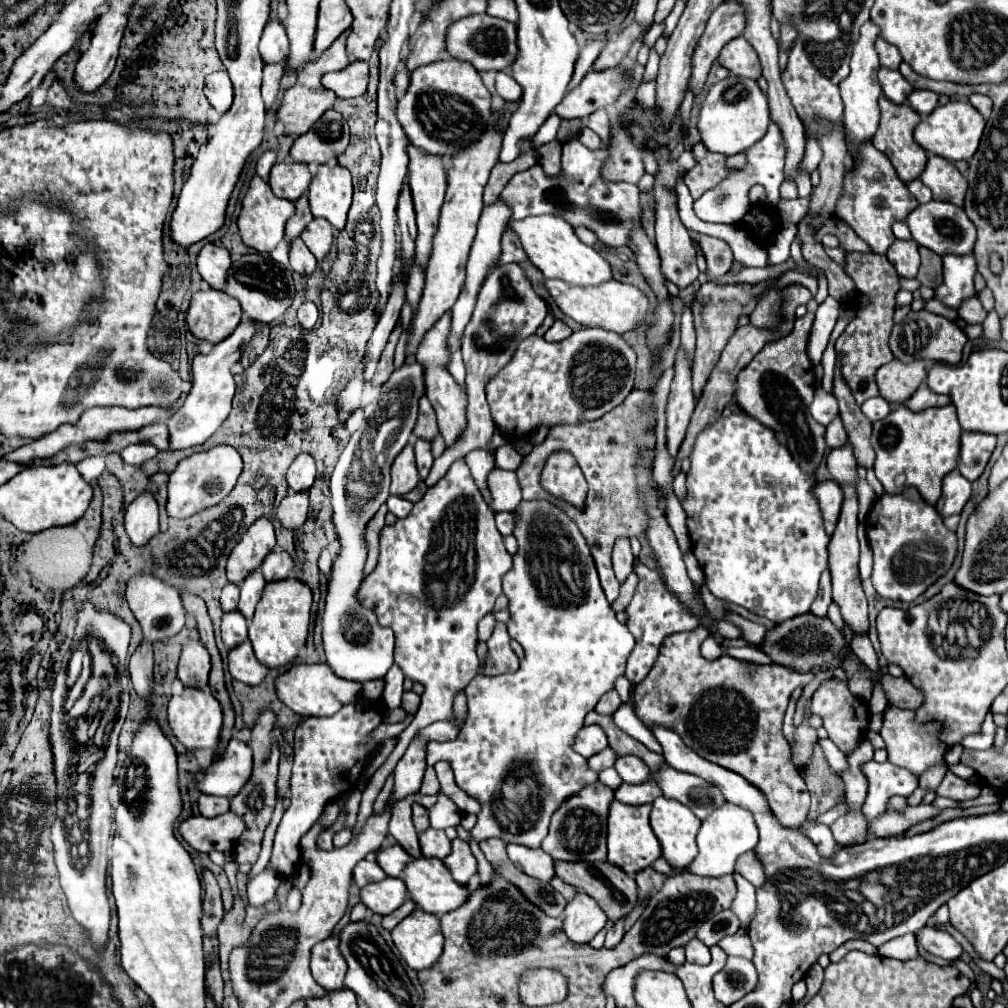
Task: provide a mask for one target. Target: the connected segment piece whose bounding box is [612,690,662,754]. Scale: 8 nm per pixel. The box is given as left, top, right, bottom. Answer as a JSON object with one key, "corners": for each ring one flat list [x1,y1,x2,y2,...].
{"corners":[[630,690,630,696,628,696,628,702,622,702,622,704,618,706,618,710,612,714,612,718,614,718,614,724,616,724,620,730,624,730,626,734,630,734,630,736,636,738,638,742,642,742,642,744,644,744,646,748,650,748,652,752,662,754,662,746,660,746,660,742,656,740,656,736,652,734,652,730,646,728,646,726,638,720,638,716,634,714,634,708,632,708,632,690]]}

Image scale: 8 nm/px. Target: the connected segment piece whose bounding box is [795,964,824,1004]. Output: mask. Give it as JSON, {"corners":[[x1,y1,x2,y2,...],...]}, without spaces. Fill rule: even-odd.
{"corners":[[813,964,806,973,804,980,807,984,807,993,803,999,795,1004,806,1004,814,995,818,993,824,979,824,969,819,964]]}

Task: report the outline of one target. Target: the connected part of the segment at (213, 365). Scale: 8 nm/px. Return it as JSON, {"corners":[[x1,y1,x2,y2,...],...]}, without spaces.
{"corners":[[242,320,228,338,224,338,210,350,210,354,198,354,192,360,192,390,190,390,186,402,168,420,172,450,190,448,190,446,206,442,218,430,218,426,226,420,230,406,232,406,232,396,236,392,236,382,234,382,234,374,230,368,236,362,240,362,246,346,250,344,250,340,254,338,254,332,258,328,260,328,258,322]]}

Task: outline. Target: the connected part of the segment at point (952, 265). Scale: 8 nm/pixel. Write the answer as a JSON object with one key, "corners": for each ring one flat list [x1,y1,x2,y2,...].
{"corners":[[972,254,968,256,944,256,944,280,938,288,934,288,934,298,938,298,944,306,958,310,960,304,972,296,974,290,974,274,976,260]]}

